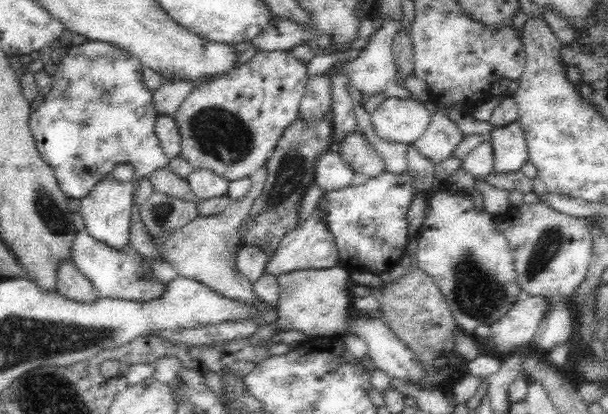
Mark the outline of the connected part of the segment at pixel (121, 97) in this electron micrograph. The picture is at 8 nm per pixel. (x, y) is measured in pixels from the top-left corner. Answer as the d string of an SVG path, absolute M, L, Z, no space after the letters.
M87 40L83 44L70 45L67 47L66 54L62 57L60 63L57 64L56 72L53 75L54 82L52 83L52 88L48 94L44 95L44 102L42 102L34 112L30 113L28 124L41 157L44 159L44 162L47 162L54 169L59 187L67 197L77 199L84 198L90 190L93 189L94 185L97 185L98 182L108 173L112 172L119 164L132 164L132 166L134 166L133 178L135 180L140 180L143 176L144 178L150 178L152 173L168 166L169 158L165 155L163 148L160 146L160 141L156 136L154 128L156 117L162 114L158 113L155 108L152 96L153 92L144 86L142 69L143 64L136 57L130 56L126 50L121 50L119 47L108 42L92 40Z

